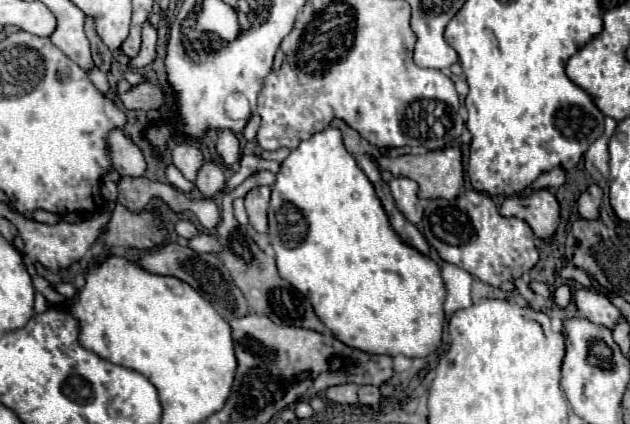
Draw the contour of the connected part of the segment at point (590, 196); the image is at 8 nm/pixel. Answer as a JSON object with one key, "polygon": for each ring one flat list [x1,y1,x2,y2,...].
{"polygon":[[590,184,578,200,580,216,586,220,598,220,600,218,600,202,602,202,602,188,598,184]]}

